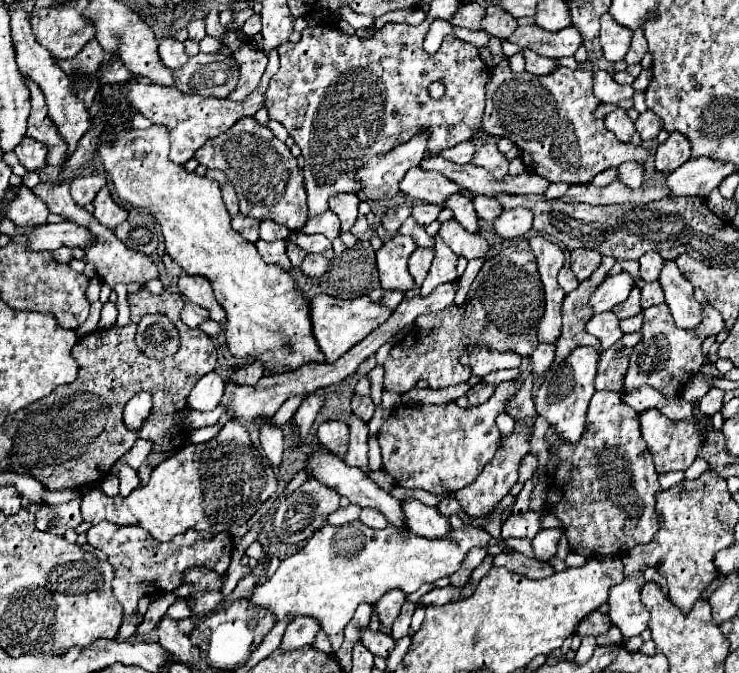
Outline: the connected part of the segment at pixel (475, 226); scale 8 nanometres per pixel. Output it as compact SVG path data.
M454 194L452 198L448 198L446 206L454 212L454 218L472 234L478 234L480 232L480 224L478 224L478 214L474 210L474 204L472 204L472 198L468 196L460 196L460 194Z

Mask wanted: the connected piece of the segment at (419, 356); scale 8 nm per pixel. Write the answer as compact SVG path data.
M522 238L522 240L516 240L514 246L502 250L498 256L484 262L480 274L470 286L468 300L462 306L452 304L444 308L444 312L420 316L414 322L414 328L398 344L392 346L388 358L384 360L384 370L386 370L384 386L386 390L404 394L410 388L414 388L420 378L424 378L430 384L430 388L446 388L446 386L466 382L470 378L470 370L468 366L460 366L460 360L458 360L458 354L464 346L488 346L494 350L514 350L520 356L530 356L538 346L536 330L538 330L540 314L544 314L544 288L538 276L536 258L528 246L528 240Z

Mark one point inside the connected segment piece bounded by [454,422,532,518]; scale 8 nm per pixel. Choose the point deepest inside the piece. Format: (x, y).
(480, 498)

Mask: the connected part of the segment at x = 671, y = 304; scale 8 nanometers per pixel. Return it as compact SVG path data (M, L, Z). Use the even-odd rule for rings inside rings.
M674 262L664 264L664 274L658 280L666 294L666 304L680 328L694 330L702 322L700 304L694 298L694 286L680 274Z

